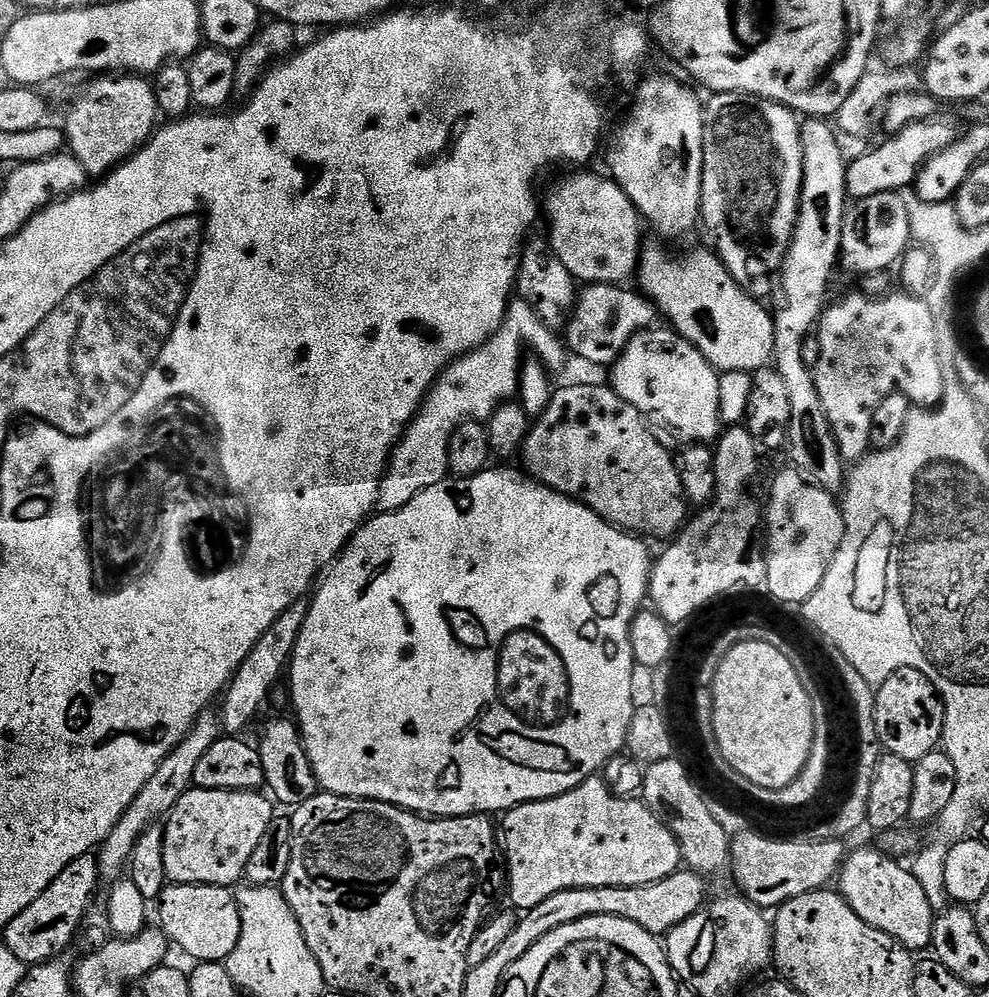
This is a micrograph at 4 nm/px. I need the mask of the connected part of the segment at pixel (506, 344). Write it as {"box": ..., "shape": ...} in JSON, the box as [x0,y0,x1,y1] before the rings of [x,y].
{"box":[376,299,570,512],"shape":[[[513,299],[500,329],[481,348],[453,360],[425,396],[420,411],[392,450],[392,458],[377,492],[376,508],[380,512],[396,512],[406,506],[410,498],[437,484],[436,472],[448,472],[448,447],[456,427],[469,422],[488,421],[501,404],[509,403],[519,393],[520,369],[526,356],[524,344],[533,348],[536,351],[533,353],[553,373],[562,371],[564,363],[570,360],[565,341],[540,321],[526,301]]]}

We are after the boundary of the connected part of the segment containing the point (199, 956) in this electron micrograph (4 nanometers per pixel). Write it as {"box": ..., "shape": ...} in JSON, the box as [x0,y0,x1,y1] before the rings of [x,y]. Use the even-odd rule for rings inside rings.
{"box":[158,884,242,962],"shape":[[[172,884],[165,887],[158,901],[159,927],[164,929],[169,941],[176,944],[196,962],[227,961],[238,946],[242,934],[240,907],[236,904],[236,892],[232,888],[219,888],[209,884]]]}

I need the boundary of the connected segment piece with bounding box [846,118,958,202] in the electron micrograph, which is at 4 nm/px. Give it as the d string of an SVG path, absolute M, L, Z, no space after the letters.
M941 118L923 120L918 124L911 124L891 137L889 144L876 148L873 152L864 152L855 161L849 163L846 174L846 190L853 201L870 198L871 195L886 194L911 189L916 182L920 168L928 160L934 158L942 150L954 143L958 137L958 130L952 124L947 124Z

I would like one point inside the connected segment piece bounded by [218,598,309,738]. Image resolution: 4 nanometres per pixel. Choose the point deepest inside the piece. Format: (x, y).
(265, 665)

